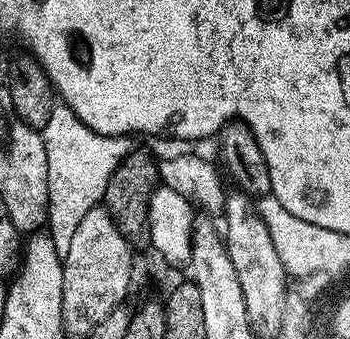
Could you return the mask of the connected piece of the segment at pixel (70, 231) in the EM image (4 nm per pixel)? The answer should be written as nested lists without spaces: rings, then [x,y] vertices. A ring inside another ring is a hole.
[[[64,105],[54,106],[47,125],[39,132],[47,151],[47,230],[51,241],[55,241],[55,249],[64,256],[79,221],[83,221],[83,216],[104,200],[111,173],[115,173],[121,162],[129,158],[130,140],[123,135],[95,133],[95,129],[83,125],[72,109]]]

